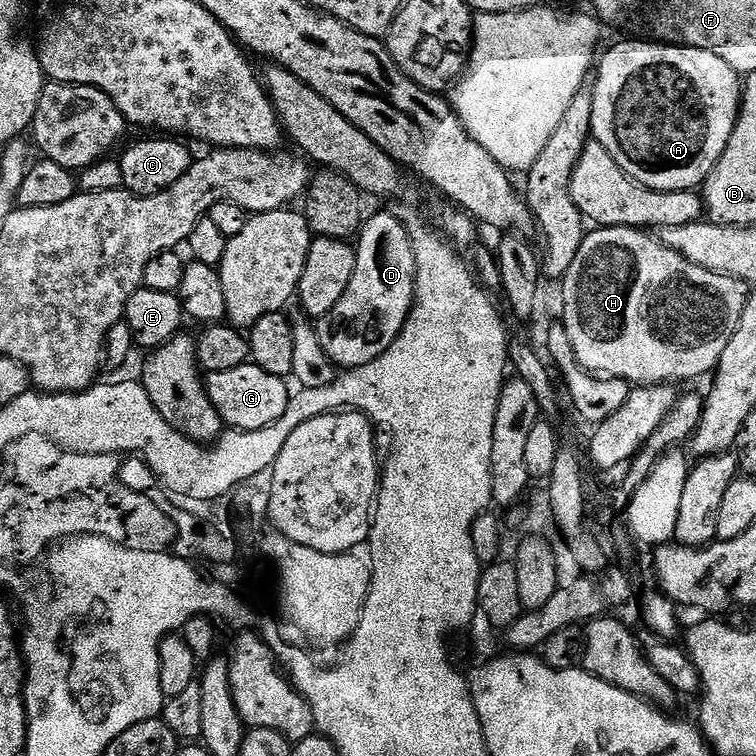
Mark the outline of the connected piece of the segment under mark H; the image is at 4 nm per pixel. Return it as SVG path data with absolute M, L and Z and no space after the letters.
M597 227L592 231L585 235L562 281L562 323L577 364L588 372L625 380L630 386L672 384L676 380L707 377L722 358L726 342L730 342L734 330L738 330L738 318L742 318L749 285L690 262L661 244L655 235L639 228Z

